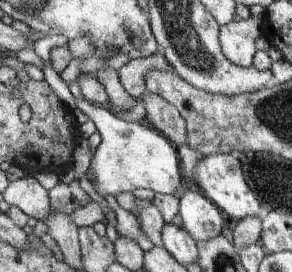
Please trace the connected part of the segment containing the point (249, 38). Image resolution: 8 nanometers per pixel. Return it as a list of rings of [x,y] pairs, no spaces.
[[[257,18],[231,21],[220,27],[218,39],[223,54],[234,65],[248,67],[252,65],[255,54],[255,39],[262,34],[262,25]]]

